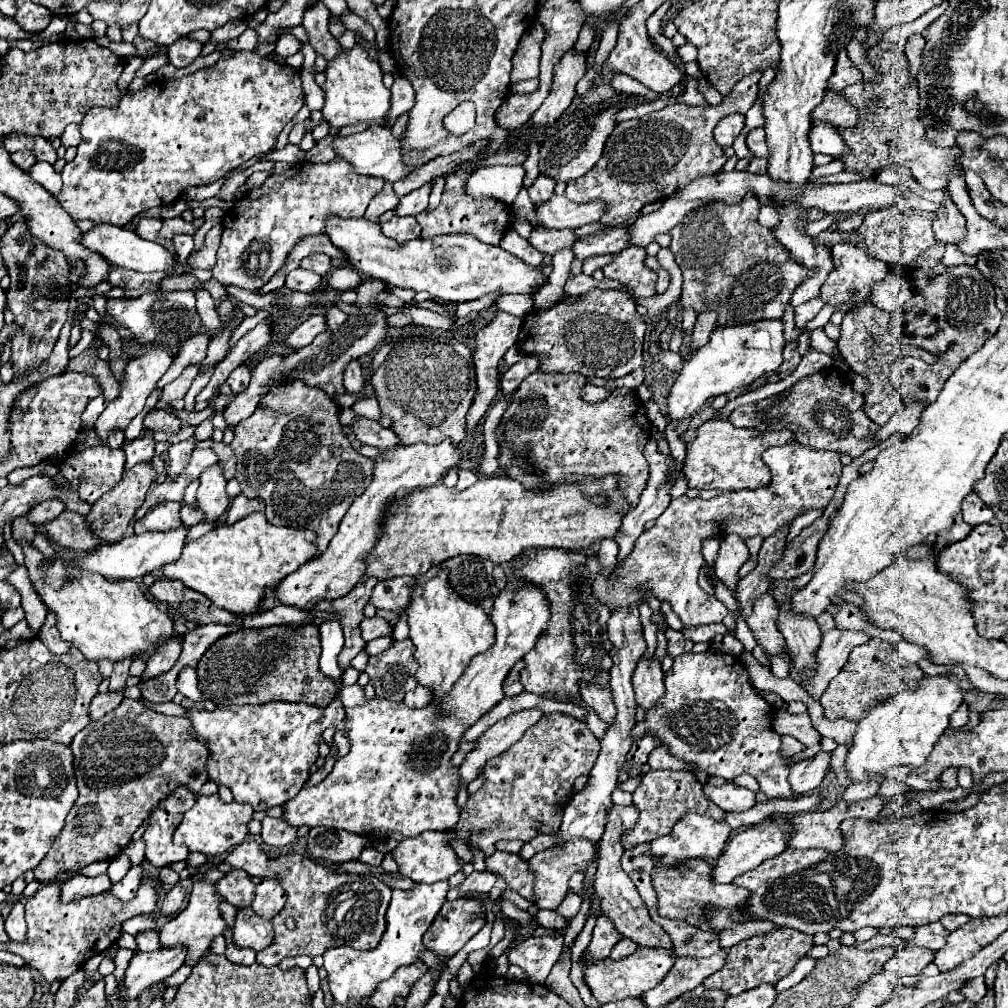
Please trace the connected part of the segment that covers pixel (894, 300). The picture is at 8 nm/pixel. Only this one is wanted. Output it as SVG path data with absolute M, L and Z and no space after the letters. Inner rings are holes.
M888 272L888 276L886 276L880 284L876 284L876 286L872 288L872 302L874 302L878 308L886 310L886 312L898 310L898 308L900 308L902 304L906 304L912 296L914 296L914 294L912 294L910 286L908 286L898 274L894 274L894 272Z

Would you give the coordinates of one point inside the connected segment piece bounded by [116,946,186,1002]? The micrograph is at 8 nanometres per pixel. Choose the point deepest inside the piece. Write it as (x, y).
(146, 968)

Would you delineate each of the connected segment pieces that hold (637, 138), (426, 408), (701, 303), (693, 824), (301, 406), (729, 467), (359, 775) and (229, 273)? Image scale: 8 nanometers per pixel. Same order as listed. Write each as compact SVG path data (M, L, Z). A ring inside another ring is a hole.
M754 72L742 78L720 106L698 108L676 102L648 116L620 122L618 128L610 134L598 164L586 176L572 180L566 188L566 196L576 204L604 200L606 212L602 216L602 222L618 226L630 224L630 220L634 222L636 212L642 206L666 200L674 192L686 188L686 184L690 184L698 176L720 172L728 158L714 140L714 124L718 124L722 116L730 116L730 112L746 114L746 110L750 110L758 96L760 76L760 72Z
M420 326L418 330L408 334L390 350L388 358L374 372L372 386L376 390L382 414L392 418L392 428L394 432L398 432L402 444L440 444L444 438L450 438L454 440L454 444L460 444L466 436L466 412L470 410L470 404L474 402L474 394L478 390L476 374L472 350L464 342L458 342L450 332Z
M748 192L744 196L744 200L736 206L706 204L698 210L690 212L670 232L672 234L670 250L674 252L676 264L680 266L682 276L684 276L680 304L682 304L682 308L694 308L696 314L702 314L704 310L718 312L716 328L782 318L786 306L790 304L794 288L798 288L798 284L802 284L802 280L806 280L808 276L814 274L814 268L806 268L806 266L798 264L790 256L790 252L778 242L774 232L770 228L764 228L758 222L758 210L760 210L760 204L758 204L756 196L752 192Z
M688 814L672 828L672 832L668 836L652 840L652 854L658 858L658 862L662 866L668 866L668 868L676 868L676 866L686 864L688 860L696 860L696 858L714 862L722 854L728 838L730 838L730 826L726 822L718 822L708 816L700 816L700 814Z
M282 380L270 384L270 392L260 400L254 414L234 428L234 440L230 444L236 454L236 480L240 482L242 494L264 500L266 518L272 524L314 530L318 534L318 552L326 550L354 498L370 486L374 476L374 460L364 458L352 448L342 432L338 414L340 406L322 388L310 388L302 380Z
M708 420L698 428L692 442L686 444L688 452L684 458L684 476L690 488L718 488L718 490L742 490L762 488L770 484L770 468L762 462L762 452L770 446L782 446L794 442L790 430L758 432L756 428L736 428L728 420Z
M516 586L516 588L504 588L492 610L490 620L496 628L496 642L494 646L474 656L462 678L454 684L452 692L440 702L440 708L448 714L446 720L436 720L434 706L428 704L426 708L408 708L402 702L390 702L382 700L378 696L366 698L364 688L358 684L344 686L342 688L342 704L346 708L346 734L350 740L350 752L336 760L334 770L316 786L302 788L298 796L286 802L284 818L294 824L302 826L308 824L314 826L328 826L328 828L342 828L354 834L364 834L370 840L386 840L392 838L396 842L404 838L414 838L426 830L450 830L458 822L458 806L456 806L456 788L458 788L458 768L450 766L452 754L458 750L460 738L466 728L470 728L478 718L482 718L492 706L496 706L502 698L502 682L510 668L534 648L538 636L546 630L546 624L550 622L550 604L546 600L546 594L538 586Z
M340 156L330 164L306 164L306 172L302 164L296 164L286 174L270 174L262 186L252 188L248 196L242 196L242 200L226 210L222 242L216 254L218 262L212 268L212 276L222 286L260 290L284 264L302 236L324 234L330 216L342 216L342 220L362 218L370 200L382 190L382 184L386 180L354 172L354 166Z

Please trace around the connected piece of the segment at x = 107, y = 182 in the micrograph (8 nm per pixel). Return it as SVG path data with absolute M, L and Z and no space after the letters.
M248 50L220 58L214 66L190 76L154 80L144 90L126 92L118 108L94 106L86 112L80 124L82 142L76 158L62 170L64 188L56 200L74 220L88 218L96 224L124 226L142 210L172 204L186 188L214 182L252 156L268 152L284 124L298 114L304 102L306 94L298 68L272 62Z

